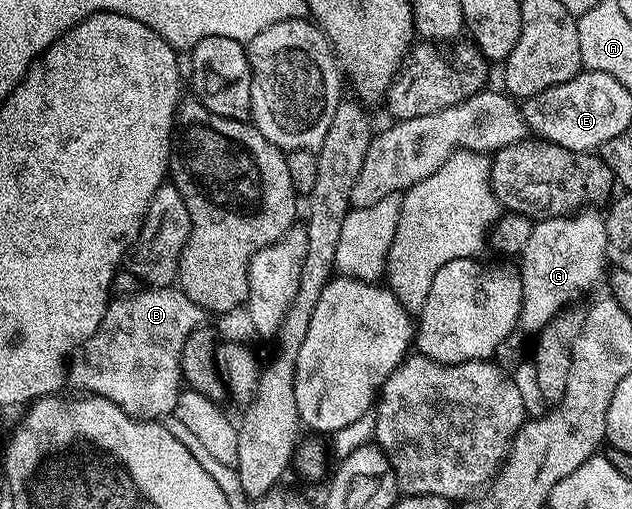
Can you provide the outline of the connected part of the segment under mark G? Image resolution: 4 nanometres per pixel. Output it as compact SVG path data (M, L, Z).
M586 207L567 217L542 217L534 224L531 239L519 255L523 287L520 332L536 335L580 293L585 293L605 273L605 256L611 253L604 216Z

